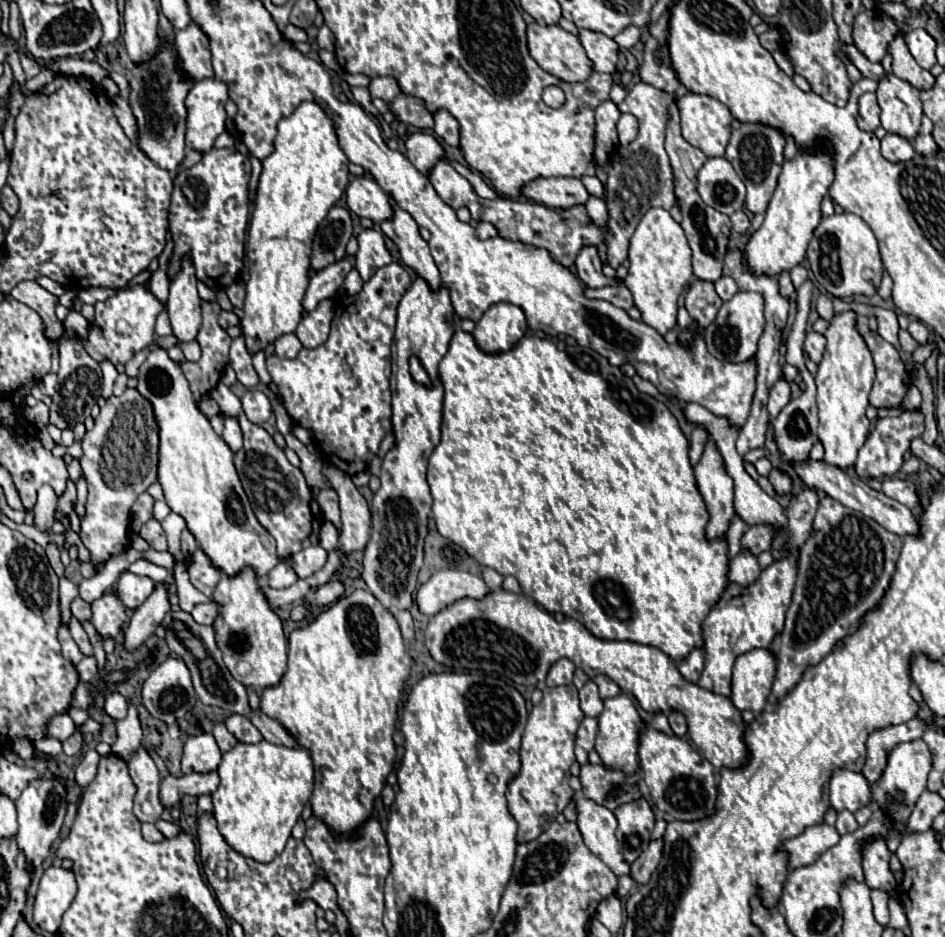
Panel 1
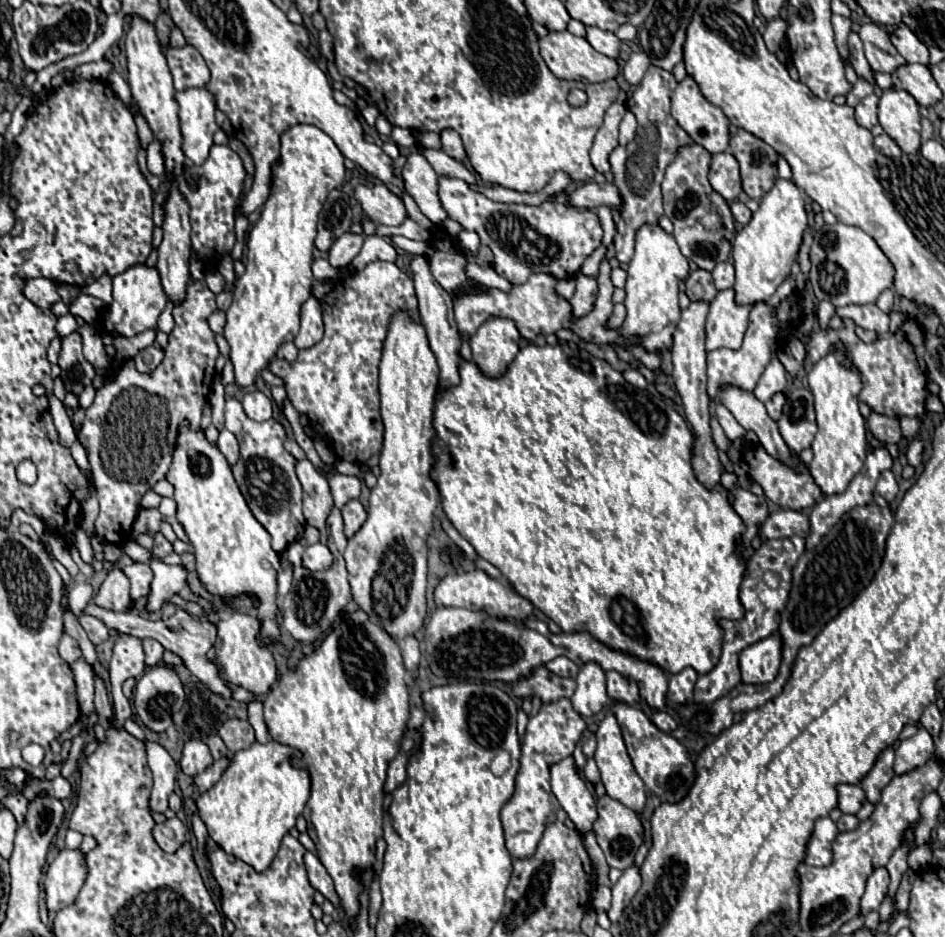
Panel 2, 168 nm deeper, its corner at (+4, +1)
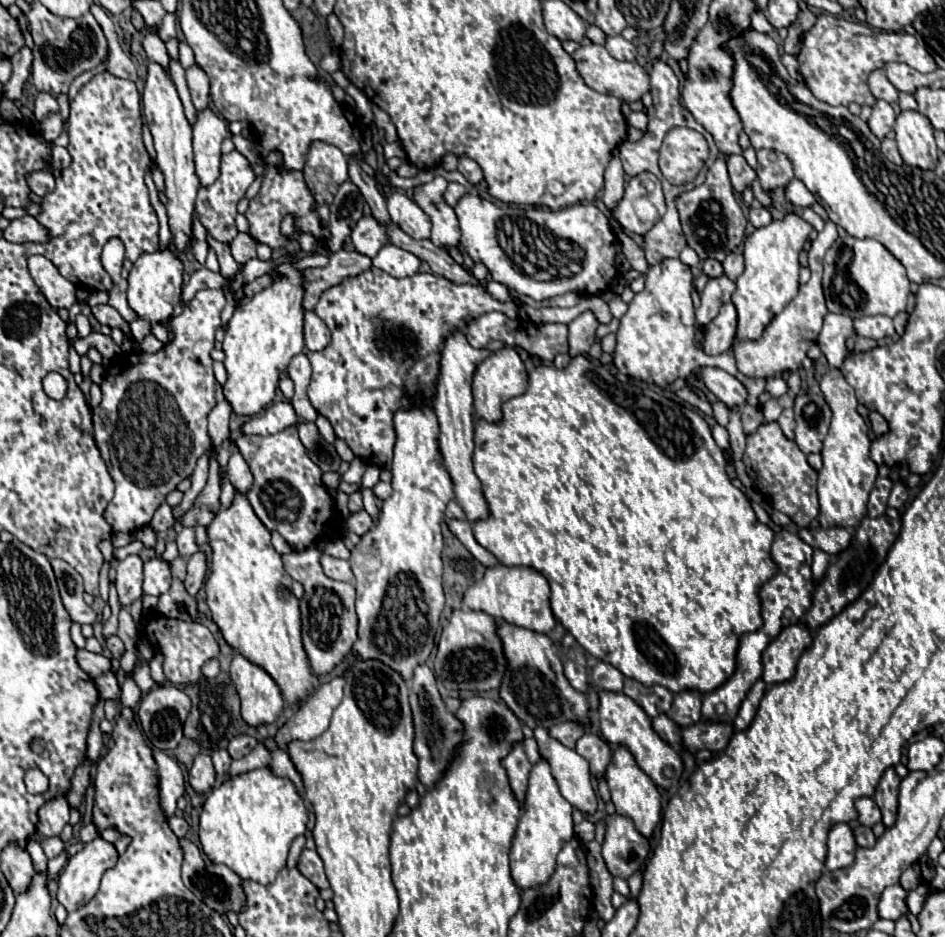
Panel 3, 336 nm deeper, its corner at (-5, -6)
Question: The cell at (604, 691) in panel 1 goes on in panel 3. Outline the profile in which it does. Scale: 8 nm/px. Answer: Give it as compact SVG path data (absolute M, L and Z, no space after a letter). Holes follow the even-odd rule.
M624 678L624 694L630 696L642 710L654 718L658 714L666 714L672 706L672 692L662 688L662 686L644 686L632 678Z

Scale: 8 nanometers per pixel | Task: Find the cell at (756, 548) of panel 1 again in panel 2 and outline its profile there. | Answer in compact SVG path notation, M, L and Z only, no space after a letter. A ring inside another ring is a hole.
M781 509L771 513L763 523L761 539L777 539L777 537L793 537L793 535L799 537L809 535L809 517L805 513Z

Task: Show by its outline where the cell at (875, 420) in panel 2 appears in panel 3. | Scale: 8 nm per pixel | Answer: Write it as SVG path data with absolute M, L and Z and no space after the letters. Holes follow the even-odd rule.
M870 412L868 420L870 420L872 432L874 432L876 436L884 436L884 434L888 434L888 422L886 422L884 416L880 416L878 412Z

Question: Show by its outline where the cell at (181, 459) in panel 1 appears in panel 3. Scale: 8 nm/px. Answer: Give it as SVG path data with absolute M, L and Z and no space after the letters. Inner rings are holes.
M234 492L234 500L228 508L216 508L212 522L206 526L208 530L208 544L212 548L212 572L206 580L206 602L212 612L214 622L222 630L224 640L246 656L256 666L264 668L280 686L284 700L298 702L312 688L318 686L316 676L310 670L306 652L302 648L300 638L300 610L298 598L292 594L292 578L286 574L282 566L280 554L274 550L270 542L270 532L264 530L260 518L256 518L248 498L240 492Z

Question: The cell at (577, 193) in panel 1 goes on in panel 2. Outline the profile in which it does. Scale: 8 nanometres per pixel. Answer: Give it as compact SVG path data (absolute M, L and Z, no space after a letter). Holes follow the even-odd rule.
M583 183L579 185L573 193L569 193L569 201L575 207L583 209L595 209L595 207L609 207L609 209L619 209L623 205L621 193L613 183Z

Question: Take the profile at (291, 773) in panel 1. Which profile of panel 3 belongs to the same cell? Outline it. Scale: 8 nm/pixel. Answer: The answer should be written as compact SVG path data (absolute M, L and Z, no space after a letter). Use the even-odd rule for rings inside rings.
M270 766L250 770L232 780L226 780L222 786L214 788L212 794L204 802L204 810L200 814L200 844L208 858L216 864L226 864L244 880L254 880L260 884L272 884L276 874L286 866L290 844L296 836L306 832L308 822L308 802L298 794L292 780L272 774Z

